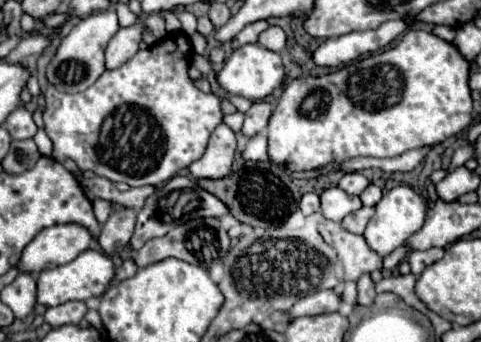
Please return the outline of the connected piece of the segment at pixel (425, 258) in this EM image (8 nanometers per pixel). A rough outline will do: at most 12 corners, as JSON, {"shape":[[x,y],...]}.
{"shape":[[438,247],[412,251],[408,263],[418,277],[428,265],[444,255]]}

